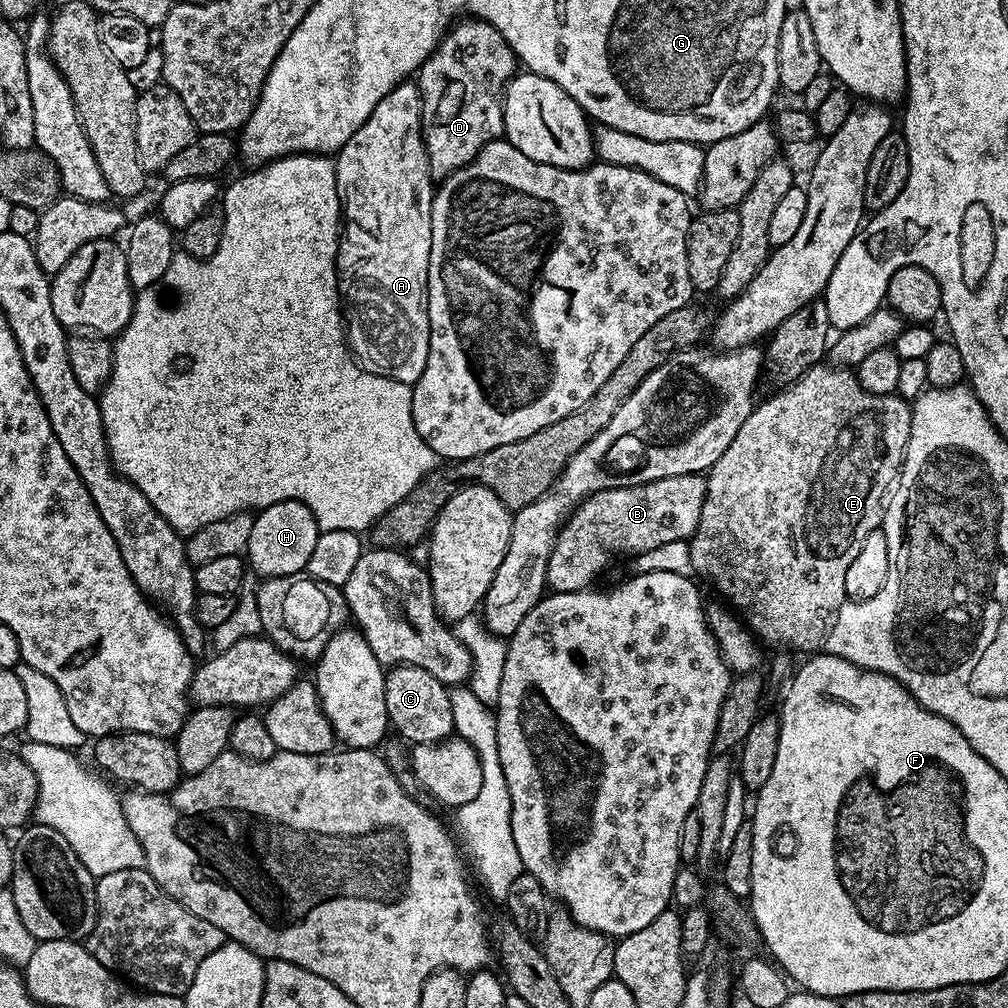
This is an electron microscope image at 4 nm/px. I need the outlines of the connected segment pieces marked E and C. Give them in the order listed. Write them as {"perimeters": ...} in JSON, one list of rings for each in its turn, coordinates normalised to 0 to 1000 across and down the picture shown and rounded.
{"perimeters":[[[[824,359],[810,361],[779,385],[782,385],[779,389],[774,389],[763,397],[755,396],[747,404],[744,415],[736,419],[736,427],[732,427],[732,431],[728,433],[728,438],[724,438],[716,454],[712,454],[712,458],[708,458],[708,462],[701,469],[700,498],[696,502],[692,526],[687,531],[683,545],[689,570],[699,571],[719,591],[717,594],[745,623],[747,631],[759,640],[767,639],[770,645],[791,643],[797,649],[806,649],[817,643],[817,634],[821,631],[821,624],[829,606],[839,597],[839,565],[843,565],[843,558],[851,554],[851,546],[855,546],[855,538],[859,538],[861,531],[870,527],[877,519],[879,497],[893,474],[899,442],[904,435],[905,401],[892,391],[863,391],[863,387],[853,382],[844,364],[830,363]]],[[[394,659],[384,664],[381,672],[385,717],[398,735],[410,738],[435,738],[449,729],[450,708],[447,706],[445,684],[431,669],[410,659]]]]}

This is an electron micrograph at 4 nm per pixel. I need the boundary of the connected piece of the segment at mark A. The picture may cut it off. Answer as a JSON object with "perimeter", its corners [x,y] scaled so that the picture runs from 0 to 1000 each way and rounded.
{"perimeter":[[[409,81],[394,84],[375,105],[371,105],[371,113],[363,117],[363,121],[349,134],[347,141],[338,145],[331,155],[333,161],[333,187],[337,189],[337,205],[339,207],[339,229],[337,247],[333,253],[333,279],[337,282],[337,300],[339,316],[343,322],[343,336],[346,346],[354,358],[363,366],[376,373],[394,377],[403,382],[410,382],[419,375],[419,367],[423,363],[423,351],[427,347],[427,319],[425,318],[425,265],[427,264],[427,236],[429,235],[429,195],[431,193],[431,176],[425,164],[425,154],[421,144],[419,129],[419,97],[416,86]]]}

